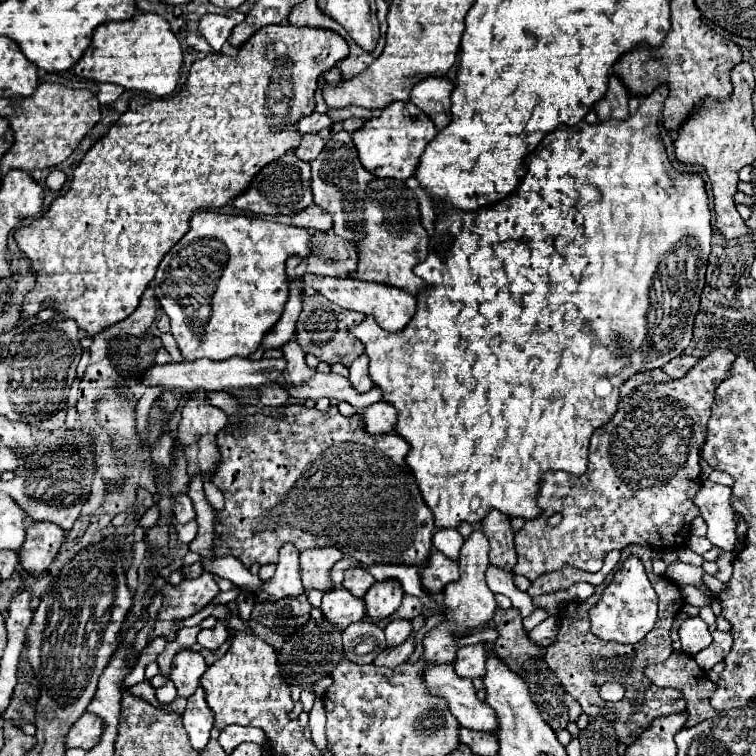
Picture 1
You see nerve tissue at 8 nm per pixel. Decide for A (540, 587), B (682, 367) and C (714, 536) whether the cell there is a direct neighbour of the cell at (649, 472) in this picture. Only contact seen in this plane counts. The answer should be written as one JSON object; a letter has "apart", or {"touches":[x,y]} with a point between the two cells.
{"A":{"touches":[577,567]},"B":{"touches":[687,371]},"C":{"touches":[693,501]}}

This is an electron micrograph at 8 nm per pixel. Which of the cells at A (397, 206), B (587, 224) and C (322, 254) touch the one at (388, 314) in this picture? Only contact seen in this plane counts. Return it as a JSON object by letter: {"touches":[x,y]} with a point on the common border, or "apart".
{"A":{"touches":[384,284]},"B":{"touches":[395,331]},"C":{"touches":[326,275]}}

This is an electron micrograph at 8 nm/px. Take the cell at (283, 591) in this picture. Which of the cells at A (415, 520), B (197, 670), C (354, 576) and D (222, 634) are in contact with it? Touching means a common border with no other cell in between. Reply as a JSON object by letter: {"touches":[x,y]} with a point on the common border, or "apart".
{"A":{"touches":[282,546]},"B":"apart","C":"apart","D":"apart"}

